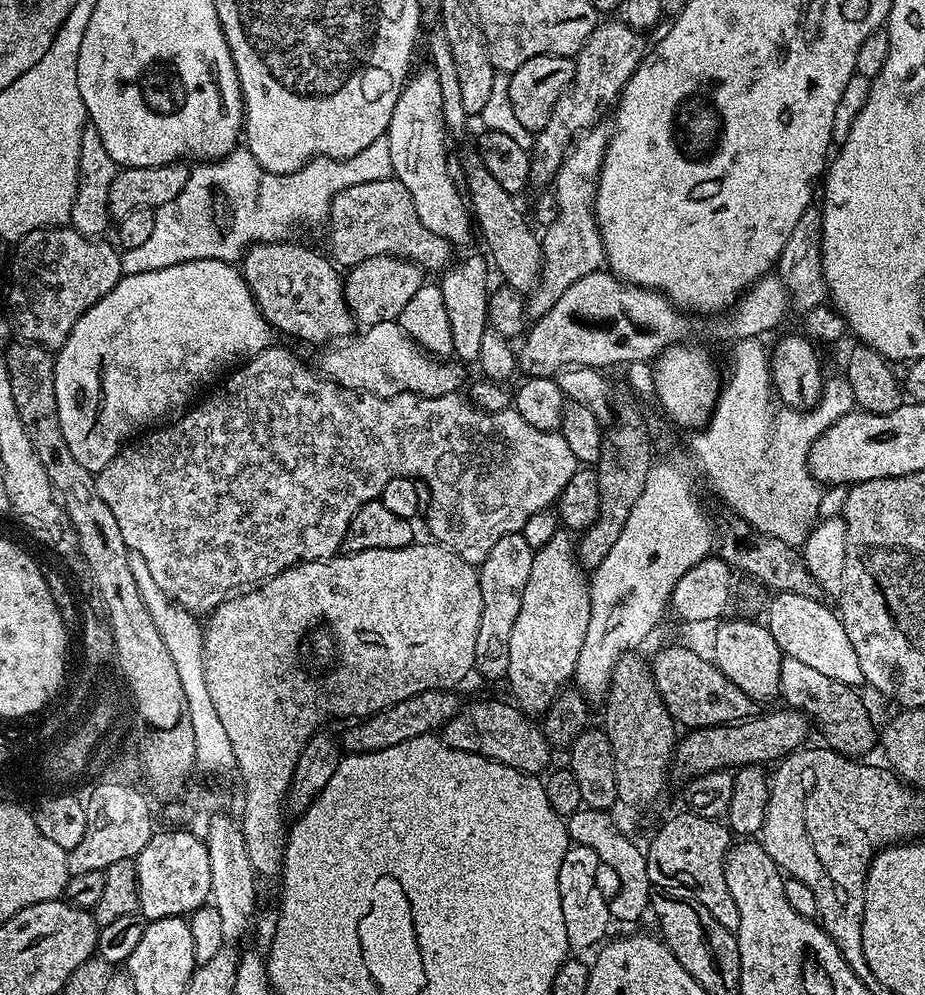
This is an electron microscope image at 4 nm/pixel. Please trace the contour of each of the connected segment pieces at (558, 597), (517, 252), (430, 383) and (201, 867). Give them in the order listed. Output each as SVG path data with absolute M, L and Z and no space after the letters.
M559 530L544 546L532 553L530 578L526 578L526 590L522 590L522 606L518 606L518 619L510 633L510 662L506 677L508 688L512 691L511 699L525 714L547 712L552 701L561 695L562 686L567 685L576 675L578 653L582 650L586 626L590 624L590 580L577 552L578 544L573 533Z
M478 158L473 159L473 164L469 166L468 173L465 174L464 180L466 183L468 183L468 192L466 188L466 196L467 196L467 199L470 201L470 211L474 217L475 227L478 229L479 235L480 235L480 232L482 235L484 235L484 244L486 247L488 247L488 250L486 249L486 252L487 252L487 255L490 257L491 263L494 265L495 271L496 271L496 268L498 271L500 271L500 276L502 279L504 279L501 281L503 281L503 283L507 285L507 287L515 290L515 292L519 292L521 294L531 293L532 289L535 288L536 284L540 281L540 267L544 265L544 250L542 247L541 237L537 235L537 233L535 236L535 234L532 233L533 225L531 223L529 223L530 225L528 225L527 222L524 221L524 216L522 213L520 213L519 206L516 205L514 201L512 201L512 200L515 200L513 193L507 192L506 190L502 190L502 186L499 185L499 183L495 181L493 177L491 177L490 170L486 170L484 168L484 164L482 163L481 160L479 160Z
M397 321L369 324L361 332L364 332L361 336L353 335L321 351L325 352L320 356L319 375L333 384L375 396L397 396L407 392L415 396L451 396L461 391L465 365L425 352L400 329Z
M191 830L153 831L150 842L136 857L136 877L138 878L138 909L145 921L161 920L171 916L187 917L194 910L209 903L210 854L205 841L195 836Z

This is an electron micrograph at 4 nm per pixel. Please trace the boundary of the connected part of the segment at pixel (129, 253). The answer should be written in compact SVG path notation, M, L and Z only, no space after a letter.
M387 135L378 137L366 150L345 160L331 160L328 156L317 156L296 172L286 176L276 176L268 172L248 152L247 147L237 146L226 156L211 162L197 163L188 173L182 194L172 202L166 202L156 209L154 231L142 246L123 249L120 270L123 275L133 276L150 270L166 270L166 266L178 266L191 260L226 260L236 262L243 257L249 247L257 242L284 242L299 224L323 225L333 198L350 186L375 180L391 180L394 173L390 162L390 142Z

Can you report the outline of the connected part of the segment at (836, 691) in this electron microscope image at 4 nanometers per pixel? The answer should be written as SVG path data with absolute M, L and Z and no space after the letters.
M798 658L781 659L779 699L793 710L802 710L815 731L817 728L824 735L823 743L849 758L863 757L863 752L878 744L878 728L872 725L872 716L856 692L853 685L834 682L834 678L826 678L826 674L798 662Z

